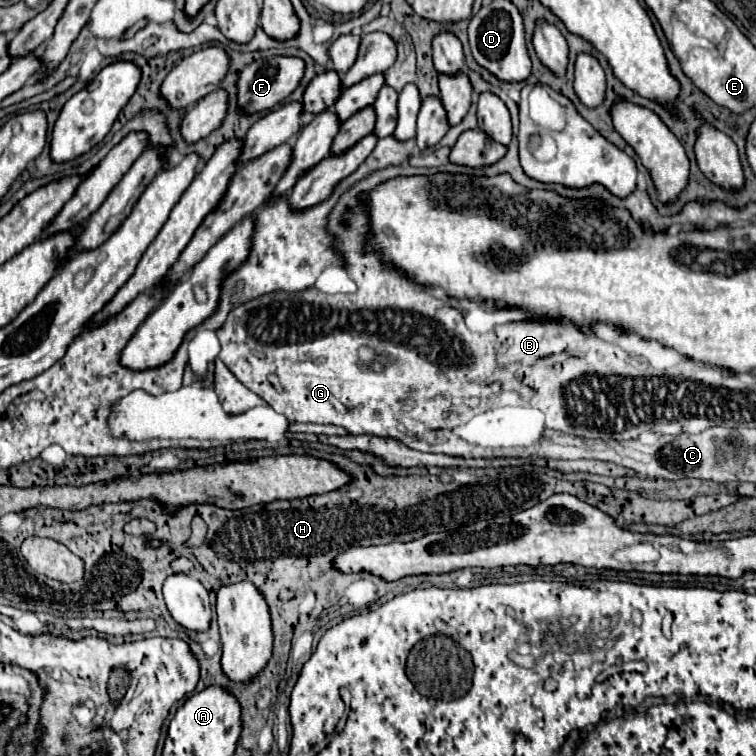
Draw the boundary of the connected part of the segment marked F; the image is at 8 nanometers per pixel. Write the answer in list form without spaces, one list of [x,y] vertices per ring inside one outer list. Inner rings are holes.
[[[265,57],[249,63],[237,79],[237,107],[247,115],[273,109],[289,93],[297,89],[303,77],[303,69],[305,69],[305,63],[295,57]]]

